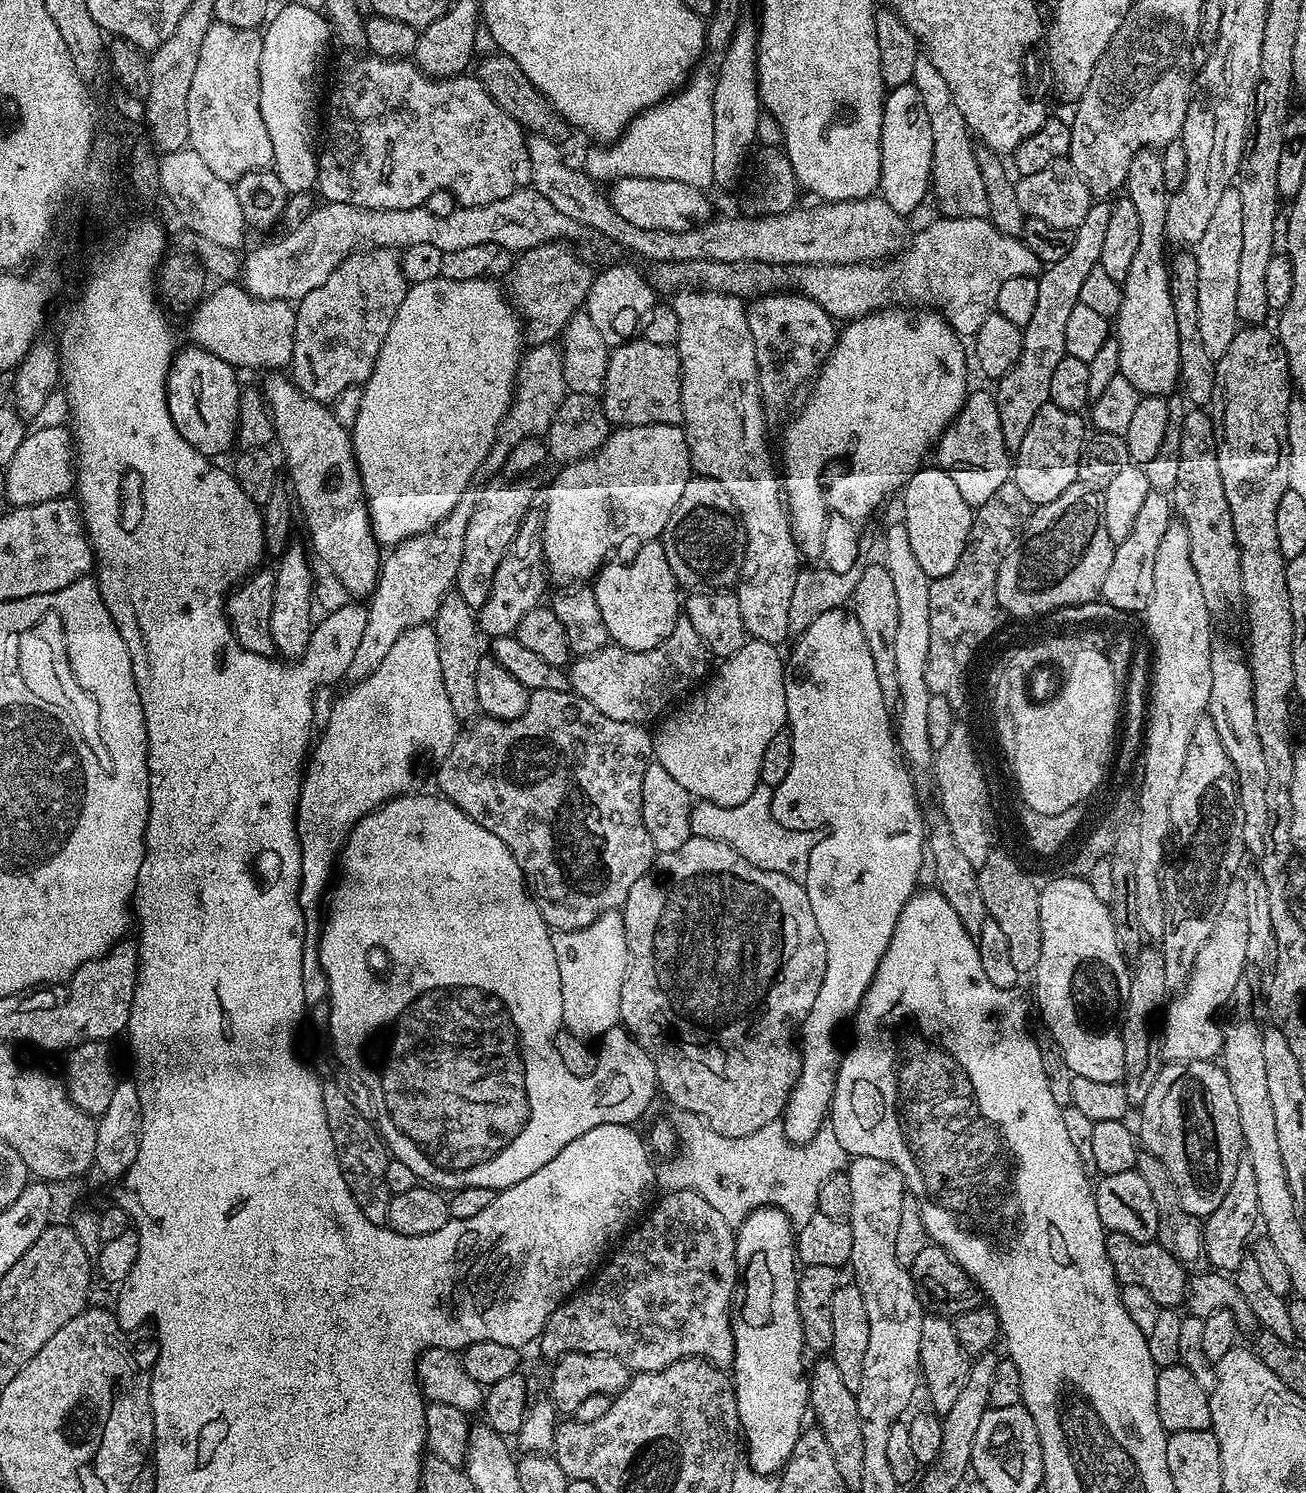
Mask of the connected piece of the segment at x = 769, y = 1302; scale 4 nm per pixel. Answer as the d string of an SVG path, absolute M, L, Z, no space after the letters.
M765 1206L755 1208L743 1222L735 1229L736 1233L736 1263L742 1269L742 1295L738 1300L738 1311L732 1321L732 1333L734 1334L734 1358L730 1369L736 1386L736 1405L738 1406L738 1418L742 1429L742 1440L746 1445L746 1464L753 1468L759 1476L775 1477L783 1469L784 1464L790 1458L794 1450L794 1442L798 1442L802 1429L805 1427L804 1415L809 1415L810 1405L808 1402L808 1376L806 1375L806 1364L804 1368L804 1335L802 1334L802 1318L798 1314L798 1257L796 1255L796 1232L792 1219L781 1208Z

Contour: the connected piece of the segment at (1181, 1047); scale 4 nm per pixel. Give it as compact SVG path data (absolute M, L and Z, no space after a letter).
M1234 878L1228 883L1228 889L1222 902L1222 910L1218 910L1218 922L1214 922L1214 930L1210 938L1198 950L1192 972L1188 975L1186 990L1179 993L1176 1001L1167 1005L1162 1016L1162 1032L1164 1028L1164 1060L1183 1062L1185 1060L1211 1060L1220 1056L1220 1048L1224 1044L1224 1029L1215 1024L1216 1011L1231 1001L1232 992L1242 982L1244 963L1246 962L1246 940L1249 937L1249 921L1246 915L1246 886L1244 880Z

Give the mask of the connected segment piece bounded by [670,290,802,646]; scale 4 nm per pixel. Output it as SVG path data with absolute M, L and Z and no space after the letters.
M681 290L671 297L670 303L674 314L678 314L678 339L674 345L678 358L680 359L680 397L682 398L682 414L684 415L682 427L684 437L690 450L690 462L695 475L714 478L726 486L726 494L734 502L738 510L740 520L744 524L744 561L740 567L740 579L734 585L734 595L738 598L738 606L742 610L742 620L746 626L749 637L753 640L770 642L777 646L783 645L783 640L790 636L788 623L790 622L790 594L794 594L794 582L798 578L802 567L802 553L796 546L796 540L792 537L792 522L790 513L786 507L785 497L782 495L782 482L772 470L772 458L768 454L768 436L764 433L764 401L760 398L760 383L758 382L758 366L754 358L754 338L750 338L750 326L748 325L748 313L746 304L741 297L728 296L725 292L710 292L707 290Z

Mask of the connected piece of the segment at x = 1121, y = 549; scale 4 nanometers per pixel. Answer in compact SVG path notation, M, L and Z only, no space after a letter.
M1149 490L1138 509L1134 526L1130 526L1130 534L1126 534L1126 539L1116 545L1114 562L1110 562L1106 582L1102 582L1102 600L1116 608L1120 614L1143 614L1148 609L1150 594L1154 594L1154 558L1158 554L1158 545L1166 534L1166 526L1170 526L1173 518L1174 509L1169 493Z

